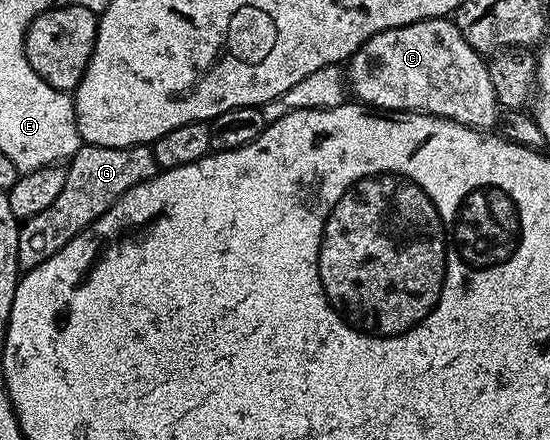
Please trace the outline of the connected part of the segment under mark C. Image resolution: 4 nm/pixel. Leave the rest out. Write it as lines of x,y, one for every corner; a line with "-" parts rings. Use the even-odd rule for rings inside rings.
450,18
422,19
404,27
385,29
357,48
345,67
345,79
356,100
384,113
389,111
418,111
420,115
436,115
457,121
466,127
491,129
500,122
499,98
493,89
484,56
472,49
469,41

